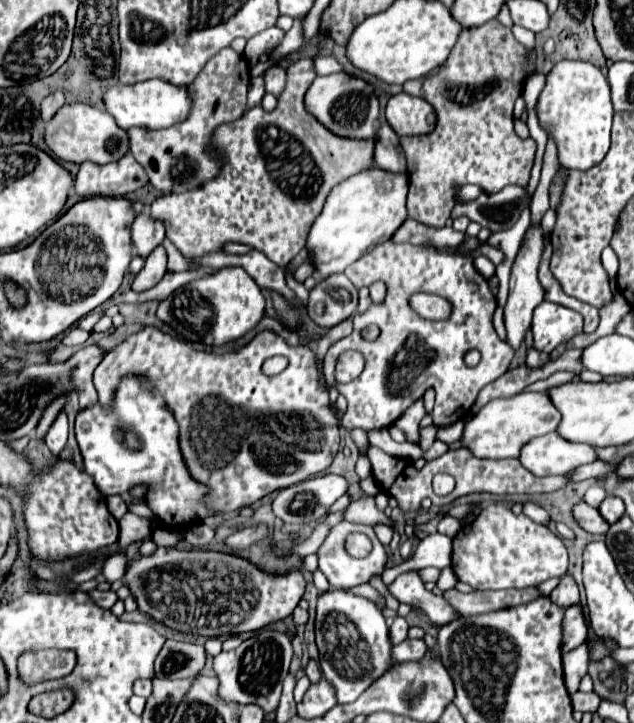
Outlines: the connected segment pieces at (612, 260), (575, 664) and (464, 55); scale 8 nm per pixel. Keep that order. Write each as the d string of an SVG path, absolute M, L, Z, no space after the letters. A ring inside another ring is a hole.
M608 246L604 248L604 252L601 254L601 262L604 264L604 268L608 270L610 277L616 277L618 273L618 257L614 254L614 250Z
M588 642L564 654L564 682L570 694L578 690L578 684L586 670L588 670Z
M490 20L482 26L466 28L460 34L450 58L440 68L436 68L424 78L410 80L404 84L406 94L422 96L436 108L438 114L438 126L430 134L400 138L400 144L408 160L408 176L410 176L408 216L410 218L428 226L442 228L454 208L456 188L464 184L476 184L482 188L482 192L496 194L508 184L520 184L520 186L528 184L530 170L534 166L536 142L532 138L520 138L514 132L514 118L512 118L512 108L516 98L522 94L524 80L528 74L534 72L536 56L532 54L528 64L524 64L524 56L526 50L518 44L512 30L502 26L498 20ZM454 88L456 88L456 98L450 96Z

